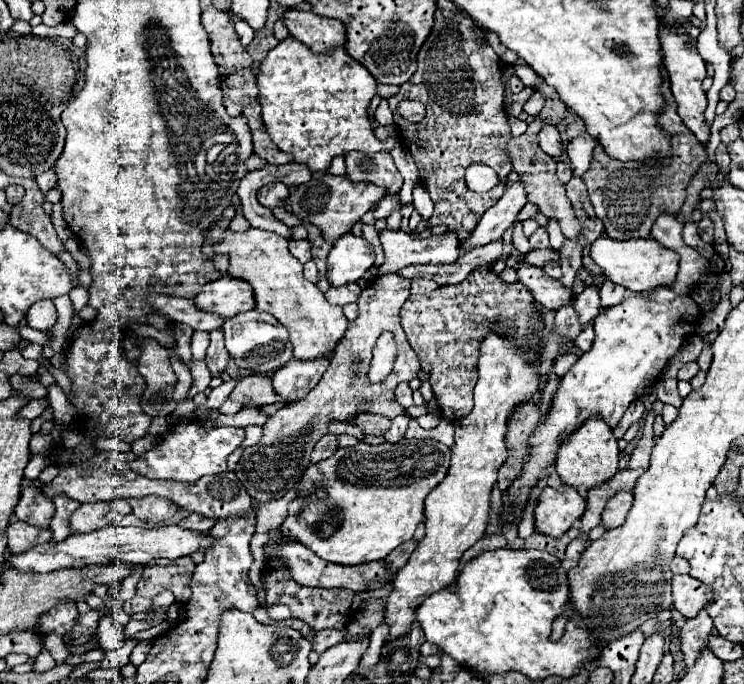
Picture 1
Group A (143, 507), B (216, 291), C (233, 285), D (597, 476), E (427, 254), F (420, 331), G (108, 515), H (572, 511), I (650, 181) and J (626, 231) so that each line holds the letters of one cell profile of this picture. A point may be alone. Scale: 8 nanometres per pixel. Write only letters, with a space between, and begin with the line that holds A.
A
B C
D
E
F
G
H
I J

